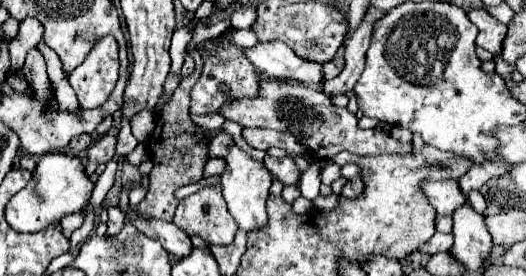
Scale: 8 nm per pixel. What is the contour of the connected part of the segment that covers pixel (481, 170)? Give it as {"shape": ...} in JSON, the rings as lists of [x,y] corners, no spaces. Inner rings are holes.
{"shape":[[[486,161],[486,163],[474,165],[464,177],[458,179],[458,183],[460,183],[460,189],[464,191],[464,195],[468,195],[468,191],[480,189],[486,181],[500,177],[504,173],[508,173],[508,165],[504,165],[500,161]]]}

